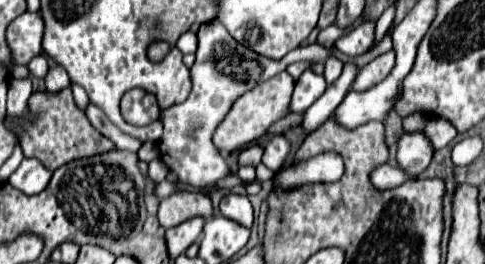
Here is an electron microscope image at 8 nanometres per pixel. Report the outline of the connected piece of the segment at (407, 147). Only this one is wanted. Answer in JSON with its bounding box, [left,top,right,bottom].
[397,130,435,178]

